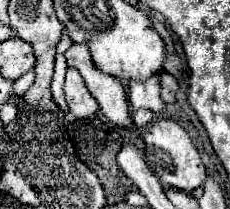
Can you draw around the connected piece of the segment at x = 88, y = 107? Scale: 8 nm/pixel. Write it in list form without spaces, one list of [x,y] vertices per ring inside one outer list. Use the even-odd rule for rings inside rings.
[[[68,69],[66,83],[64,83],[64,93],[66,93],[70,113],[74,117],[82,119],[82,117],[90,117],[98,111],[96,99],[92,99],[82,75],[76,69]]]

